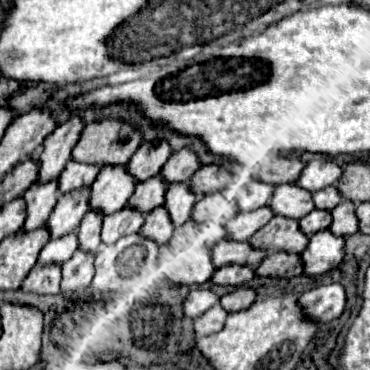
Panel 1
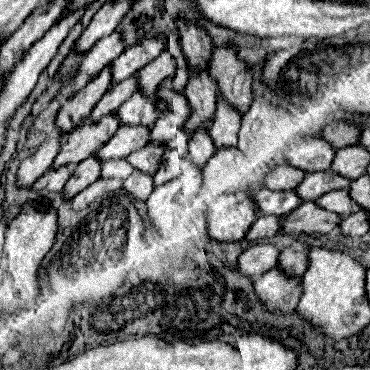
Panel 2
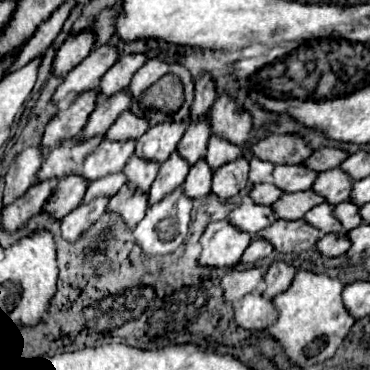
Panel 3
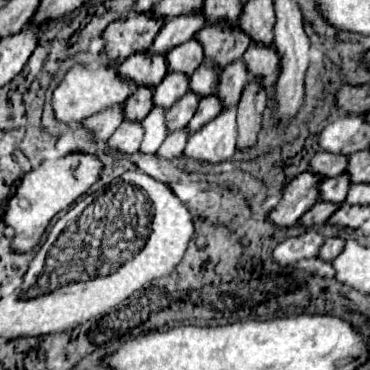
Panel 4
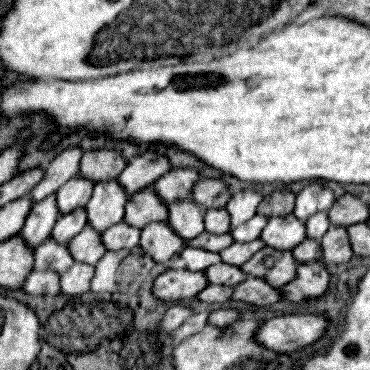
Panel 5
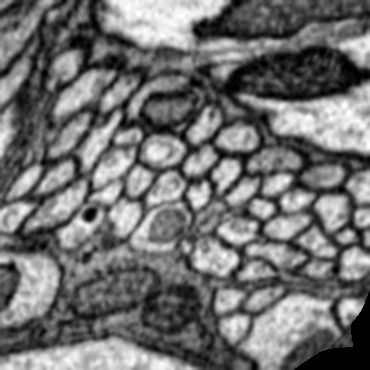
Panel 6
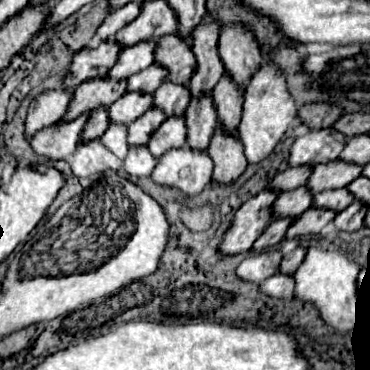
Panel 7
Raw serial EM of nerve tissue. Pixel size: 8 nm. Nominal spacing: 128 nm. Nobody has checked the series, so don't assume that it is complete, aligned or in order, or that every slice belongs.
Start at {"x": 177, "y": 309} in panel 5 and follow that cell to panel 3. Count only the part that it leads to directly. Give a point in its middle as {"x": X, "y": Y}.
{"x": 238, "y": 283}

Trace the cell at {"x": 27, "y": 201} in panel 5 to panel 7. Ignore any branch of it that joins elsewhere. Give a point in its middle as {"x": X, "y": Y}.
{"x": 101, "y": 92}

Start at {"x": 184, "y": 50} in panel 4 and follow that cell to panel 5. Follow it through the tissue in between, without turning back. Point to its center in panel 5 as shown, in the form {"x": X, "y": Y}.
{"x": 75, "y": 193}

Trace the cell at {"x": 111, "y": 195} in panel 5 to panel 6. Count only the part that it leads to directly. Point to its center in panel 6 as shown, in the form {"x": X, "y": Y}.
{"x": 162, "y": 149}

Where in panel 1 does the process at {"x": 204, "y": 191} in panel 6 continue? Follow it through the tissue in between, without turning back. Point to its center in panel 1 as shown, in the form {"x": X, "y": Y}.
{"x": 158, "y": 226}

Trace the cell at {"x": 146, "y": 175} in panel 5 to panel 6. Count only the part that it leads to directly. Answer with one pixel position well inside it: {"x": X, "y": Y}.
{"x": 212, "y": 119}

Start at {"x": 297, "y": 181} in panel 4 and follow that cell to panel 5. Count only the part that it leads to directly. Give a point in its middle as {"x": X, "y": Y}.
{"x": 177, "y": 285}

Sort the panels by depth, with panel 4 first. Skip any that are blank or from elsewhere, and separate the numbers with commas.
4, 7, 2, 3, 6, 1, 5

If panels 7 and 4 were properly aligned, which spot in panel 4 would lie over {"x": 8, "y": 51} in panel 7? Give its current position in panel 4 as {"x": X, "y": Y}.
{"x": 24, "y": 55}

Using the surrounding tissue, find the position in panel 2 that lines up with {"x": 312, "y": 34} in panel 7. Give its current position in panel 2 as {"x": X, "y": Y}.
{"x": 317, "y": 26}

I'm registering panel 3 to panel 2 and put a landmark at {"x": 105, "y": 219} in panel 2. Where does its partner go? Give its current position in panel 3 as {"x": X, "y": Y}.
{"x": 107, "y": 219}

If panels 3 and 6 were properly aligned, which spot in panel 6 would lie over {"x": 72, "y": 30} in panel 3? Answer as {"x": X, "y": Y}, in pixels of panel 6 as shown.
{"x": 97, "y": 12}

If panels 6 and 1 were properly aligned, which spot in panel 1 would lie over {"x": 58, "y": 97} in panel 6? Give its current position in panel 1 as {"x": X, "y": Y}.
{"x": 15, "y": 121}

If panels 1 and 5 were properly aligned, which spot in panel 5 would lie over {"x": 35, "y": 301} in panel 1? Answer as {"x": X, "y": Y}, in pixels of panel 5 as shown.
{"x": 42, "y": 288}

